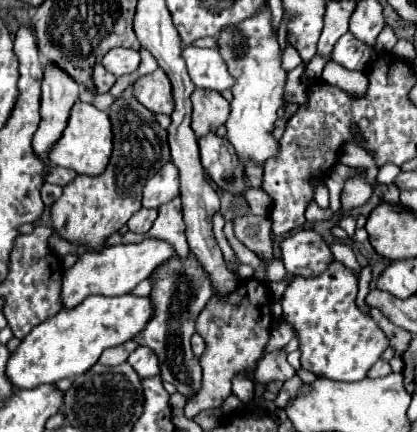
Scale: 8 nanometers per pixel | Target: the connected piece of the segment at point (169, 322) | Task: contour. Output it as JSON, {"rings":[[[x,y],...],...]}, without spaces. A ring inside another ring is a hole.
{"rings":[[[192,252],[184,260],[178,254],[174,254],[168,262],[164,262],[150,274],[150,280],[154,280],[152,292],[150,292],[154,314],[148,320],[146,328],[138,332],[132,340],[152,348],[160,360],[160,376],[166,382],[172,382],[180,394],[190,398],[202,386],[202,368],[198,358],[192,354],[190,338],[196,332],[194,324],[198,314],[214,296],[214,288],[210,284],[208,274],[202,270],[200,262]]]}

